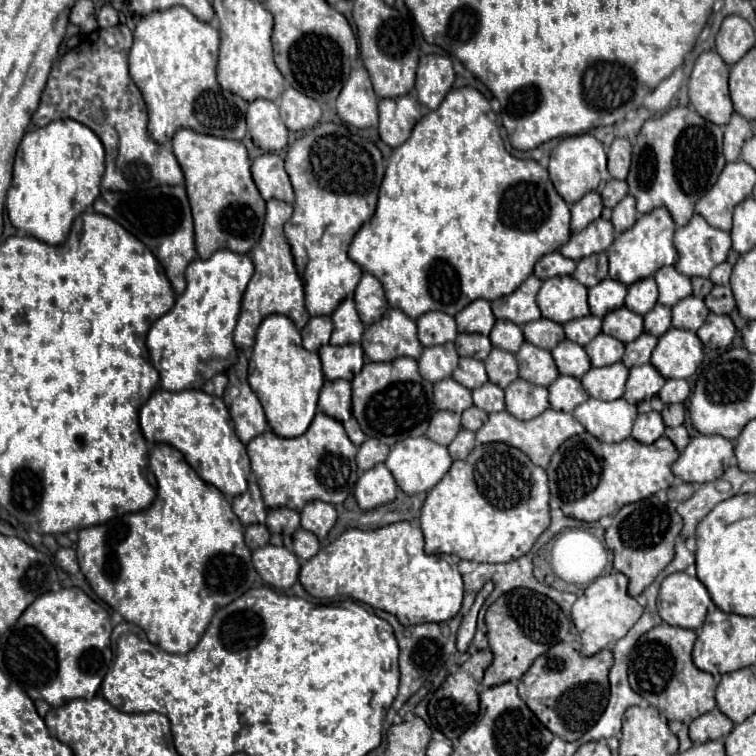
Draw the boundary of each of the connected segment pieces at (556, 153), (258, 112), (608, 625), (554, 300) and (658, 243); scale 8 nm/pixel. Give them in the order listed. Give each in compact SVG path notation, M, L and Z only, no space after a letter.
M584 133L584 135L574 135L574 137L564 137L550 153L550 179L558 191L558 195L562 195L562 199L566 199L568 205L576 203L582 195L596 191L602 177L598 171L598 165L604 165L606 161L606 153L604 153L604 145L594 139L592 135Z
M252 101L246 111L246 123L256 147L264 151L280 151L288 145L288 129L282 123L278 105L274 101Z
M612 571L610 575L598 577L584 590L584 595L576 599L572 607L572 621L582 637L582 655L596 655L610 643L622 639L630 627L640 619L644 607L628 595L628 577L624 573Z
M570 275L550 277L542 283L536 303L542 311L542 317L554 319L556 323L566 323L590 313L586 293L588 289Z
M658 207L638 217L638 221L628 231L622 231L606 251L610 259L610 277L622 285L630 285L638 279L652 277L664 265L674 265L678 261L678 253L674 247L674 231L676 223L666 211L666 207Z

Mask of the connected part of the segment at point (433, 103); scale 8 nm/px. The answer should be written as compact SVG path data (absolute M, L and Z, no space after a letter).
M422 55L416 73L416 89L418 89L420 103L428 109L438 107L446 97L446 93L450 91L454 79L456 75L450 57Z

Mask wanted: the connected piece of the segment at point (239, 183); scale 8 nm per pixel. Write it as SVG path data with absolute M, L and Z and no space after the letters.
M178 129L172 143L186 179L200 259L208 259L218 249L248 253L262 235L266 201L252 181L246 147L240 141L212 137L192 129Z

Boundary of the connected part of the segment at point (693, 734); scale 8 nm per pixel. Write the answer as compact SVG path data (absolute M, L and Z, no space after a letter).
M716 707L690 723L690 739L694 743L722 739L732 731L732 727L734 727L734 723Z

